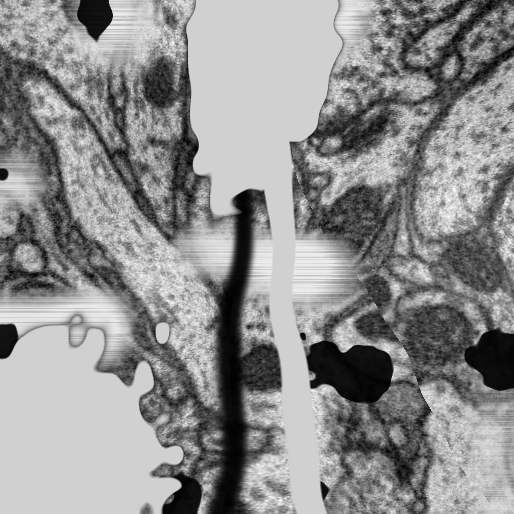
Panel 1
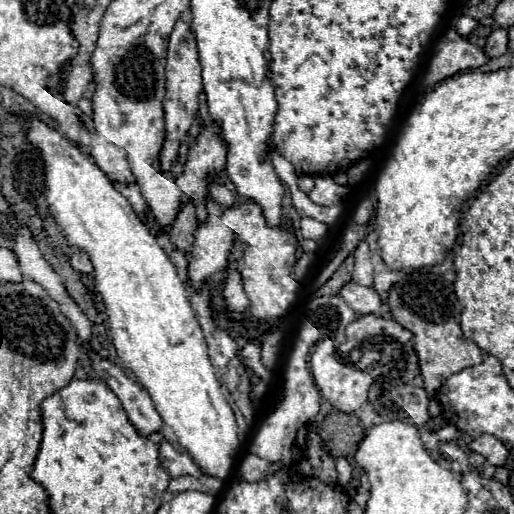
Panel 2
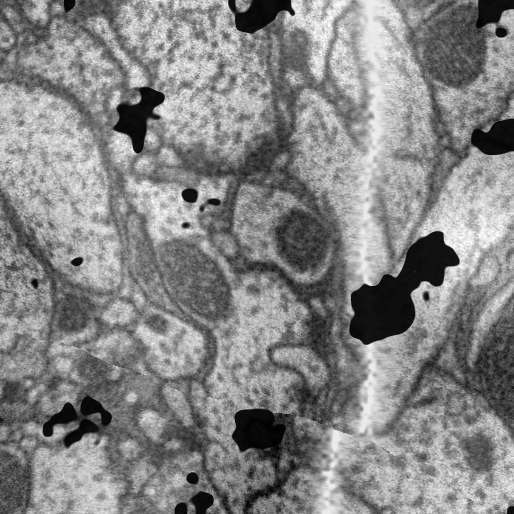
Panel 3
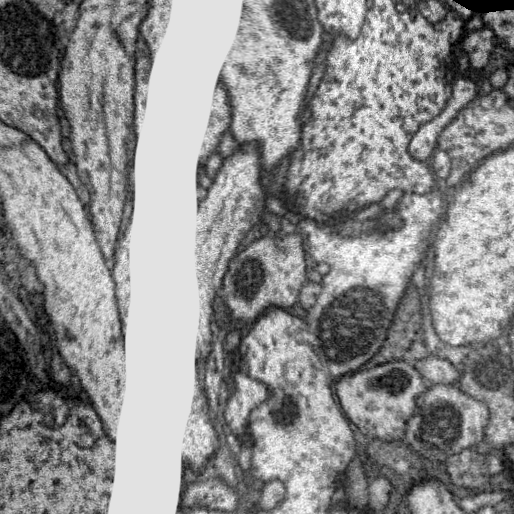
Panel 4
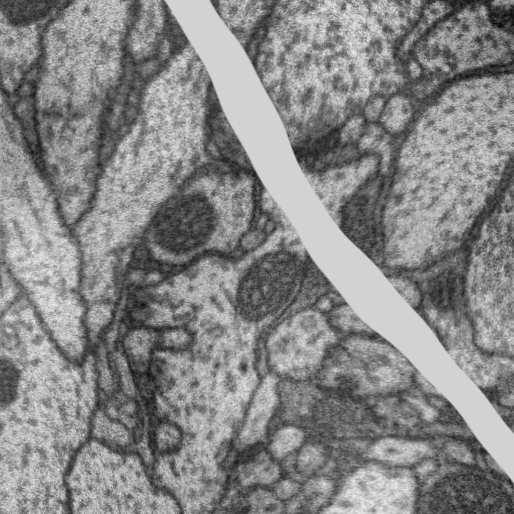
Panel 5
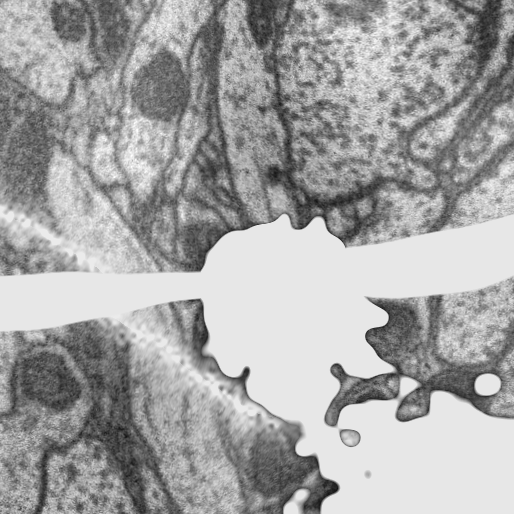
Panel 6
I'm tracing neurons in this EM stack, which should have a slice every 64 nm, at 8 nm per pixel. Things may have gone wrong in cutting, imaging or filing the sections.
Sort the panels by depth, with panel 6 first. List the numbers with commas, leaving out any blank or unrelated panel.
6, 2, 1, 4, 3, 5

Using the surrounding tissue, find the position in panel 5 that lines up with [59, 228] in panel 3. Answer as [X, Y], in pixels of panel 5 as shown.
[459, 185]

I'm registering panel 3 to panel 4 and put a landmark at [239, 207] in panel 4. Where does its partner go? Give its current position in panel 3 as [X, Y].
[319, 157]

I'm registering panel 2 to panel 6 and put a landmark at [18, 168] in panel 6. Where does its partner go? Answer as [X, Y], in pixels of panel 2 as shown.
[23, 169]

